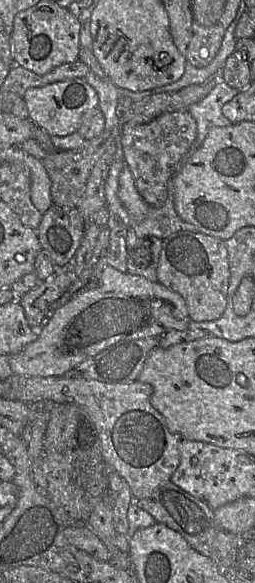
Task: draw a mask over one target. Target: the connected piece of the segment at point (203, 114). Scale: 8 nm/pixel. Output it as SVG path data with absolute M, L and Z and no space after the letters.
M221 79L203 100L189 106L188 111L197 124L197 136L188 152L180 160L180 166L183 166L202 145L212 128L225 127L232 124L223 115L222 107L233 99L238 92L239 90L232 88Z

